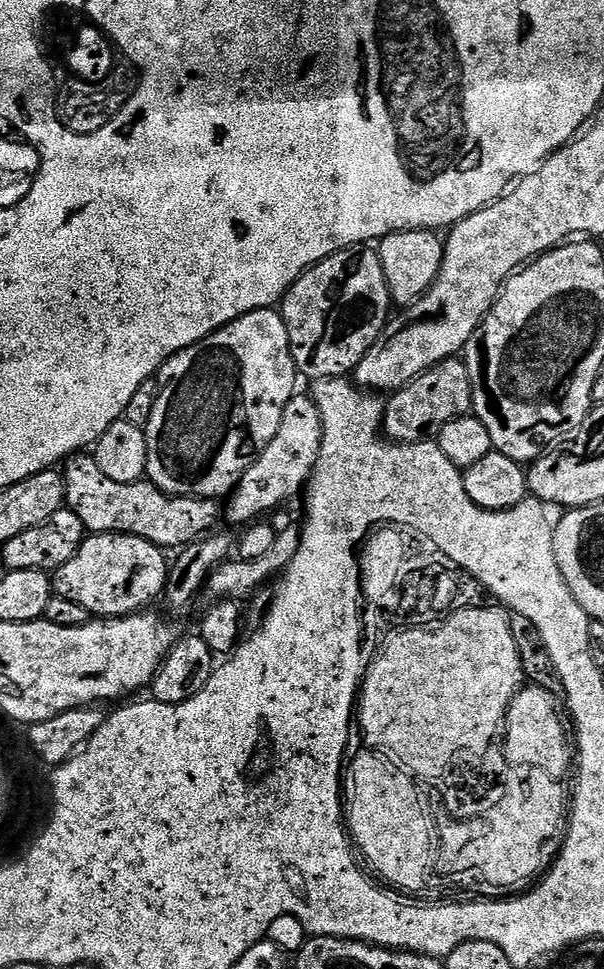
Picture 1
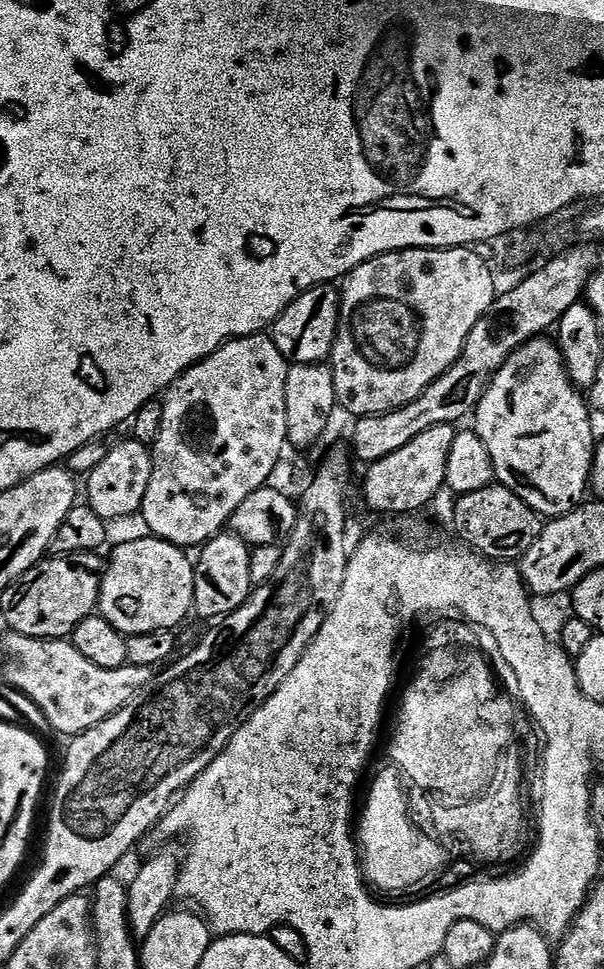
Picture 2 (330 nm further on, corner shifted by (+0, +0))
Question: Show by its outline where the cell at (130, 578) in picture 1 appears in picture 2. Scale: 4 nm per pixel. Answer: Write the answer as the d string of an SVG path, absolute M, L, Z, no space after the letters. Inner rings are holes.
M144 534L141 540L128 540L125 544L120 544L112 552L112 557L107 557L104 575L100 578L100 603L98 605L99 615L106 618L106 622L110 622L110 626L114 626L114 630L118 630L123 636L137 636L138 634L150 634L154 630L176 630L179 624L187 618L188 612L193 611L192 603L194 602L194 578L196 577L196 569L193 561L188 560L189 553L185 549L174 546L170 542L160 540L157 536Z

